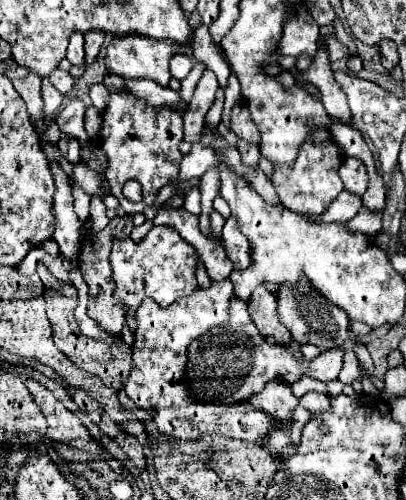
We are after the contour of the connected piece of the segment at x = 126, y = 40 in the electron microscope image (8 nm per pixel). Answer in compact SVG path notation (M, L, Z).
M115 35L109 45L107 45L107 53L105 53L105 65L109 69L109 73L121 75L121 77L129 77L129 79L153 79L159 85L167 87L171 73L169 73L169 61L175 53L179 53L181 49L187 49L189 41L185 43L175 43L175 41L163 41L163 39L149 39L143 35Z

